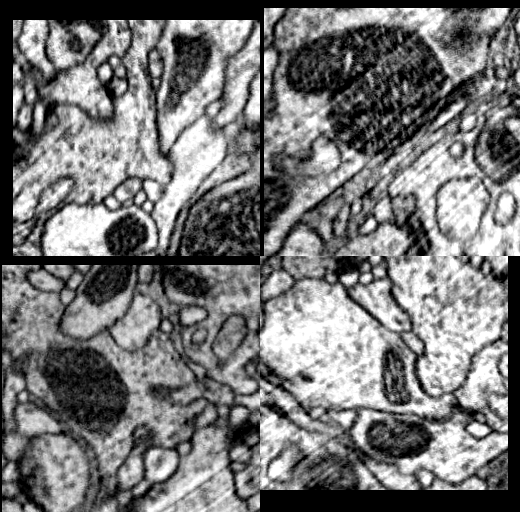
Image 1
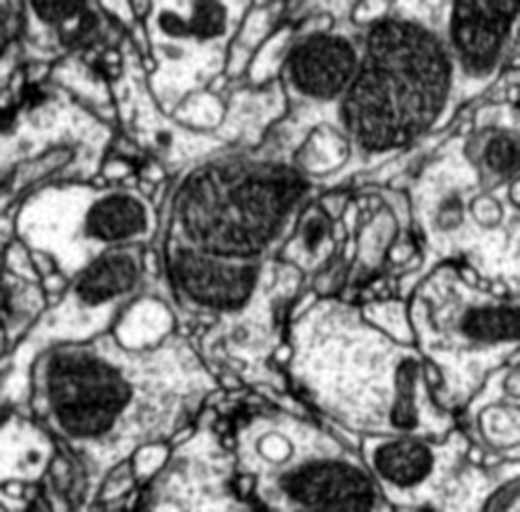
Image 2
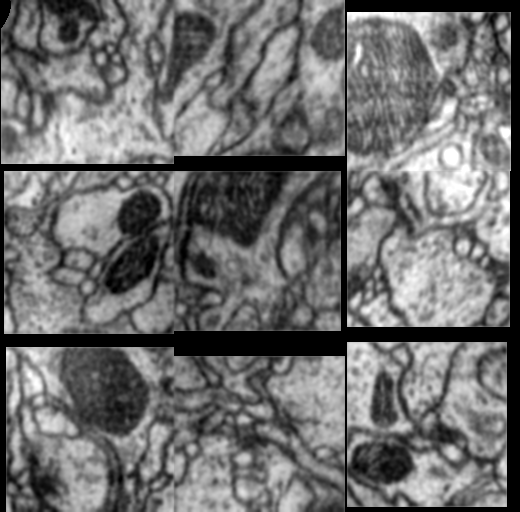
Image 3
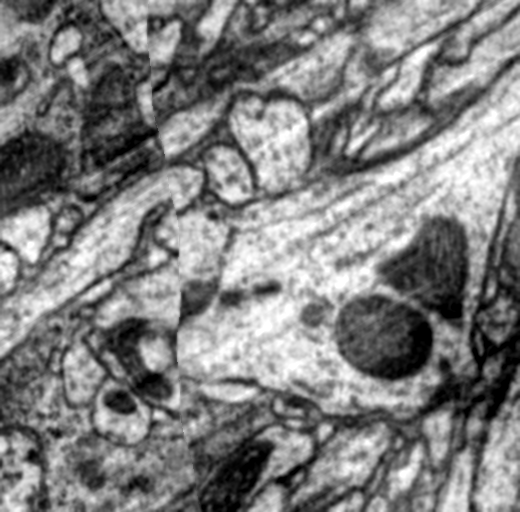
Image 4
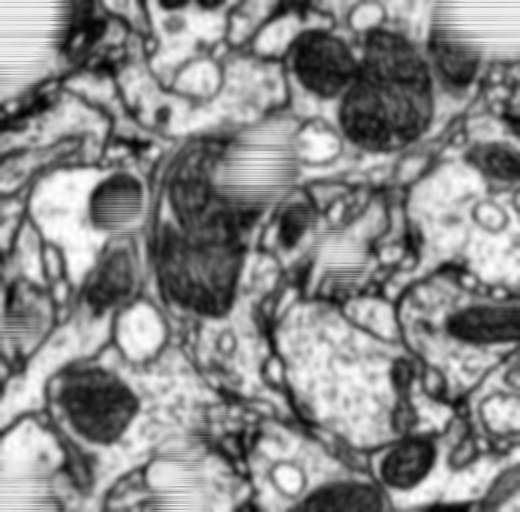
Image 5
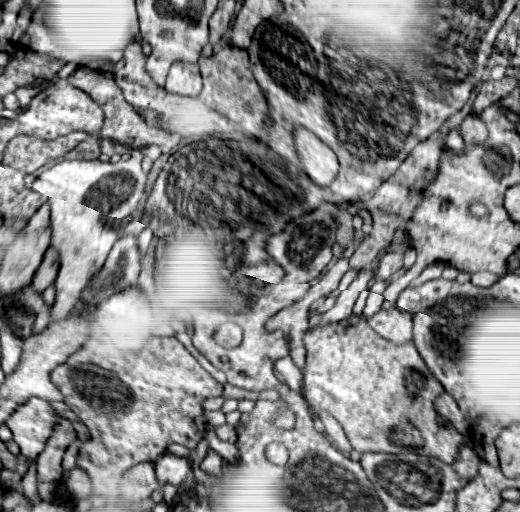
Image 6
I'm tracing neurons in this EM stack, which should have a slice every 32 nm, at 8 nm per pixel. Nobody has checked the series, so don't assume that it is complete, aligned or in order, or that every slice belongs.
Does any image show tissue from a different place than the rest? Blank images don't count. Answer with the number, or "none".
4

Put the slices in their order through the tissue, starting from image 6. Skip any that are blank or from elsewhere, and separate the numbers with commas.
6, 5, 2, 1, 3

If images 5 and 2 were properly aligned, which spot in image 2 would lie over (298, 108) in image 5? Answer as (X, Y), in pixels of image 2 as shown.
(302, 119)

